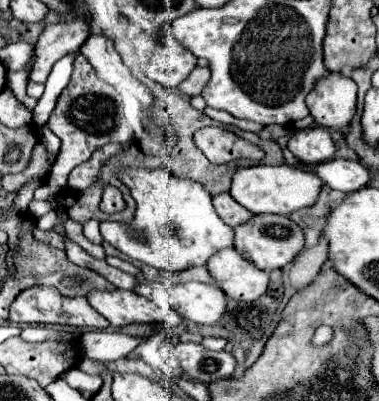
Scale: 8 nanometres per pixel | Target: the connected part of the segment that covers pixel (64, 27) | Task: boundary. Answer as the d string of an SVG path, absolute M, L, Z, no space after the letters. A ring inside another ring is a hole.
M71 16L69 20L47 24L35 44L37 60L31 68L29 78L37 83L45 83L51 66L69 52L77 52L89 38L91 26L81 16Z

